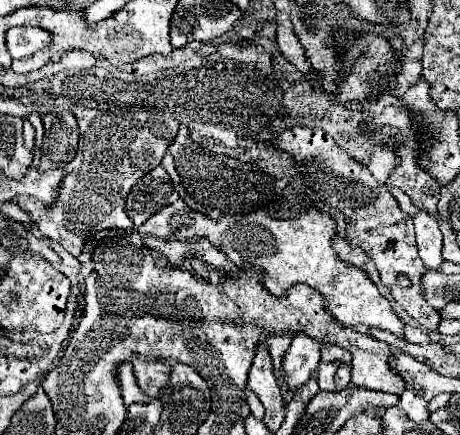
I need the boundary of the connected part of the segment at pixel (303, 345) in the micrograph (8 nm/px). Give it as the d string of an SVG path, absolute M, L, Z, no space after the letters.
M297 332L281 360L281 378L295 392L318 371L319 362L321 352L317 340Z

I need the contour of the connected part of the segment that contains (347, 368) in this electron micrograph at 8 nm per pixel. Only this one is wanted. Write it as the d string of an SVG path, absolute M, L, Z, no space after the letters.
M341 364L339 370L337 370L337 374L335 374L335 384L337 384L337 388L341 390L341 388L345 388L349 382L351 382L351 364Z

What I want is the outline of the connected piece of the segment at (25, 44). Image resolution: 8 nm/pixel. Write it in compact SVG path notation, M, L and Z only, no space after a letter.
M11 28L7 32L7 50L15 60L27 58L39 50L45 50L51 44L51 38L51 32L45 32L43 28Z

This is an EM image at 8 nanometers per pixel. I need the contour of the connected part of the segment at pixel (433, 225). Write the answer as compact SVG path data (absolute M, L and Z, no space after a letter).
M419 210L413 222L415 222L415 232L417 232L419 256L423 258L429 270L439 270L443 256L441 256L441 230L435 216L431 216L427 210Z

